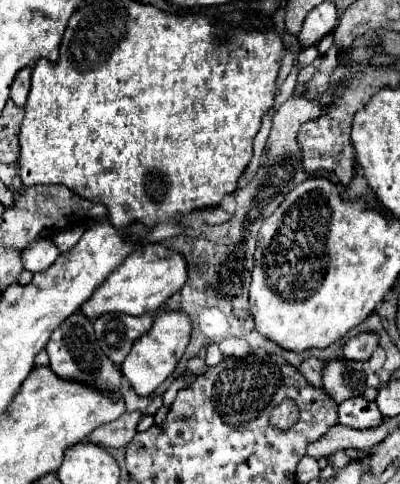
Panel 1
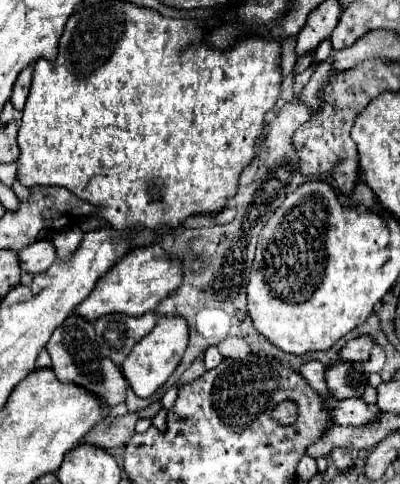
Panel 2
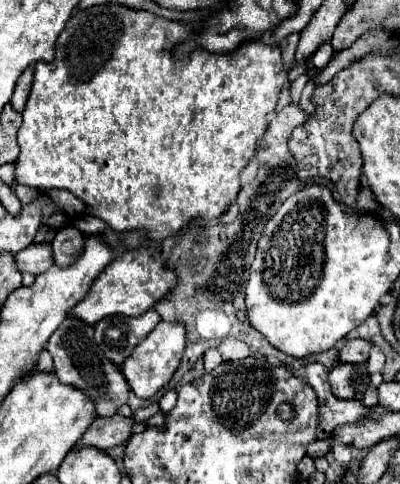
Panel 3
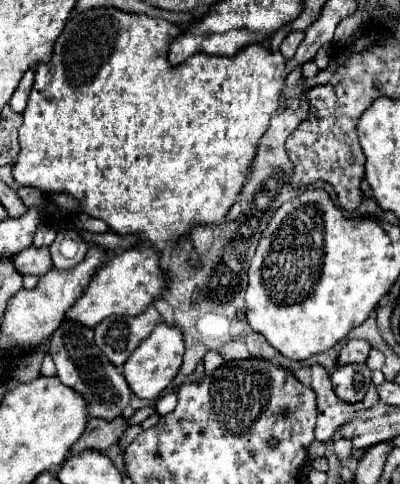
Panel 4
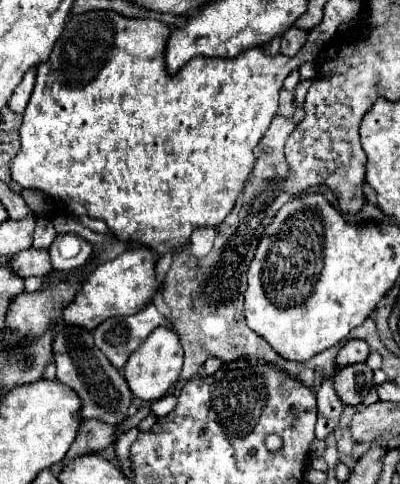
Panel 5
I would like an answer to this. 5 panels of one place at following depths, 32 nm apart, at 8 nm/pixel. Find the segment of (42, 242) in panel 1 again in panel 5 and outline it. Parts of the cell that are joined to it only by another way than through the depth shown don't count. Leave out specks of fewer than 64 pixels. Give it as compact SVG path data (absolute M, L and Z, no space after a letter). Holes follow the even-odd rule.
M30 248L30 250L24 250L16 256L12 256L10 268L20 278L30 278L30 276L44 278L52 270L52 264L50 264L50 256L46 250Z

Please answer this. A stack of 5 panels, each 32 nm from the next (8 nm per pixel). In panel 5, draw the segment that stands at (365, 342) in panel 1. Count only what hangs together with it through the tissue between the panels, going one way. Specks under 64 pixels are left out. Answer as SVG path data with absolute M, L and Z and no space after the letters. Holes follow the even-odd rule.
M350 340L340 348L340 352L334 358L334 364L340 370L354 362L366 362L366 358L368 358L368 344L364 344L362 340Z

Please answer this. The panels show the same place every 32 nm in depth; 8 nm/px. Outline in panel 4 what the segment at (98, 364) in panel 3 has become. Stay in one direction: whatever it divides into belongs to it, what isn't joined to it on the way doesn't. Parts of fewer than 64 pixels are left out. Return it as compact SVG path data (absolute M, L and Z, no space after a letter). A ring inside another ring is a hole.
M64 320L64 324L60 324L60 328L50 338L50 356L56 362L56 376L60 378L60 382L74 388L88 402L88 416L102 420L122 418L122 412L126 410L132 392L122 372L94 344L92 328Z

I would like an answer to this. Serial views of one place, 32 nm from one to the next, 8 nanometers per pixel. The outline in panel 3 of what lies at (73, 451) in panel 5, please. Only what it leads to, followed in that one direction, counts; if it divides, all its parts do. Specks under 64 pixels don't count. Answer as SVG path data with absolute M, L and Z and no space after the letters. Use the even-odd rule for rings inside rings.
M112 416L112 418L96 418L90 428L84 432L84 436L76 442L74 450L80 450L84 446L94 446L98 450L106 450L112 446L120 446L128 440L130 436L130 428L132 428L134 420L132 416Z

